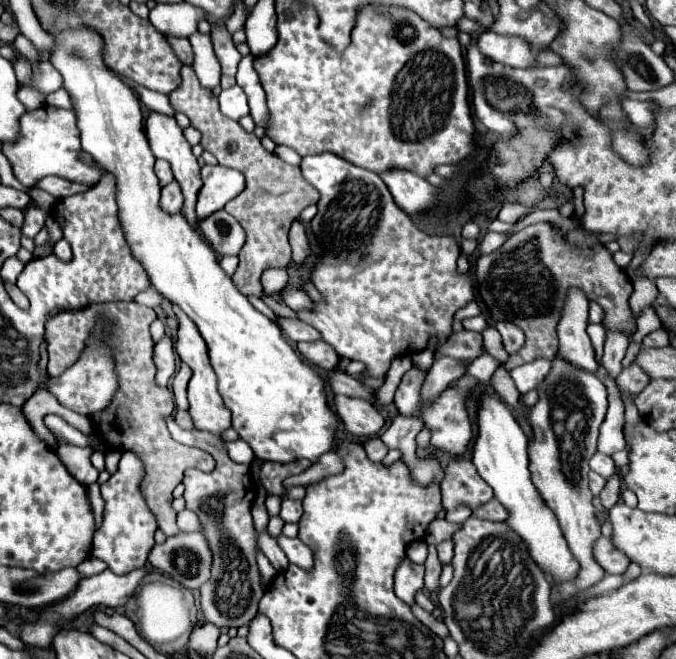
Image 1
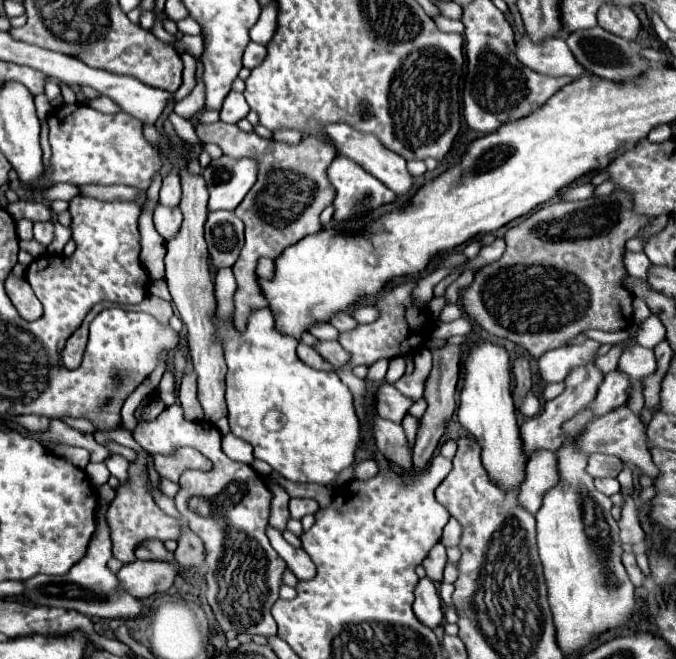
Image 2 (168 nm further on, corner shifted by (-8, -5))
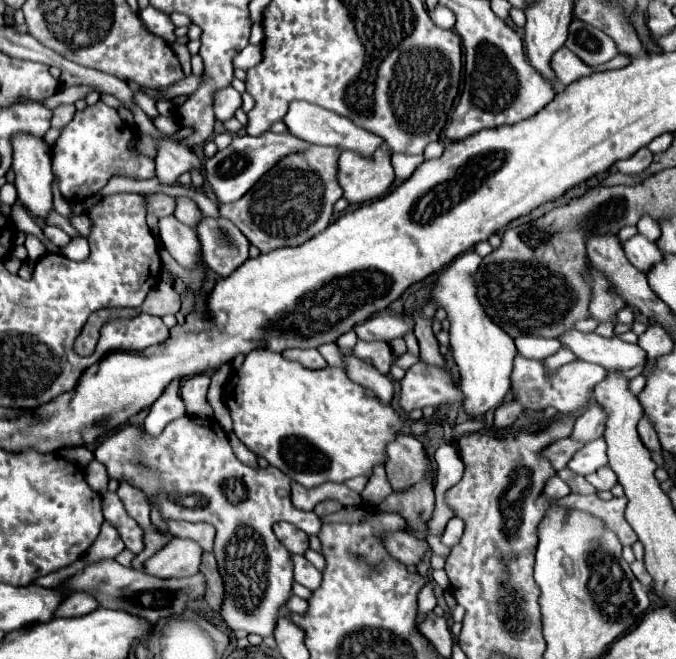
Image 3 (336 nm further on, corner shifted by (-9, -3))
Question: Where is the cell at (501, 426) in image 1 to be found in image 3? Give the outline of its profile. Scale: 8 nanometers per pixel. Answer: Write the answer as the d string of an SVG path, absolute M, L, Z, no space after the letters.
M469 250L469 252L463 252L461 256L457 256L453 262L451 262L451 266L449 266L449 272L441 272L441 276L439 276L439 280L437 280L437 288L433 290L433 300L429 302L429 306L433 308L433 310L437 310L437 308L445 308L447 310L447 318L451 320L451 350L453 350L453 358L455 358L455 362L457 362L457 368L459 368L459 374L461 374L461 392L463 392L463 410L471 416L471 418L477 418L477 416L485 416L487 412L491 412L491 410L495 410L495 408L499 408L501 404L503 404L503 400L505 400L505 396L507 396L507 392L511 390L511 372L513 372L513 358L515 358L515 354L517 354L517 348L515 348L515 344L513 344L513 338L511 336L507 336L507 332L503 332L497 324L493 324L487 316L485 316L485 312L483 312L483 308L481 308L481 304L479 304L479 300L477 300L477 296L475 296L475 286L473 286L473 282L471 282L471 274L479 268L479 264L481 264L481 256L477 254L477 252L473 252L473 250Z

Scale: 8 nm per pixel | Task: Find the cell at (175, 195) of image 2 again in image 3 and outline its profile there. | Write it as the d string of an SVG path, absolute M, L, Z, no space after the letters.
M181 196L181 198L175 198L175 218L179 218L183 224L195 228L203 216L191 198Z

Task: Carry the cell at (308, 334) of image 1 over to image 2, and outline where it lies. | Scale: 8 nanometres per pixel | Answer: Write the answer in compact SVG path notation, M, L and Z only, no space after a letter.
M318 342L316 350L324 360L328 360L334 366L334 370L350 364L350 354L338 342Z

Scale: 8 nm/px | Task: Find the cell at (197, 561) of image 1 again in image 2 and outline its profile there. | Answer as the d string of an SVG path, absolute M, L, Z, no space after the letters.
M156 538L152 540L144 540L136 546L136 558L138 560L168 560L168 562L174 562L174 556L164 548L164 544Z

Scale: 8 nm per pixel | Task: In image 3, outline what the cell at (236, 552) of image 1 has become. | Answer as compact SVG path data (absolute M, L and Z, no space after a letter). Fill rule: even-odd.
M189 416L169 422L153 440L141 438L137 426L125 426L95 448L95 458L107 466L109 478L127 480L141 488L149 500L157 498L163 520L211 524L215 528L213 554L225 586L219 610L223 622L231 630L245 630L263 638L273 636L281 606L291 596L293 566L289 550L275 538L271 526L285 520L308 536L317 536L321 528L315 512L303 512L291 504L291 480L271 466L253 470L241 464L215 420L197 424ZM199 494L207 500L207 506L197 506Z

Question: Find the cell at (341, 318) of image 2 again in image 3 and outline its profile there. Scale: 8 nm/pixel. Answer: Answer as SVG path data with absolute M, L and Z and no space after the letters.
M377 314L367 318L363 324L357 324L355 334L359 340L385 340L391 342L393 338L405 336L407 332L413 332L413 316L411 314L401 314L401 316L391 316L391 314Z

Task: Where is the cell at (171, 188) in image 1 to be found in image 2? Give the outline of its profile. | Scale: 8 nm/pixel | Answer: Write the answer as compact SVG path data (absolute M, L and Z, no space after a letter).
M162 204L156 206L156 210L154 210L154 226L156 226L158 234L166 242L172 240L178 234L180 224L182 224L180 208L168 208L168 206L162 206Z

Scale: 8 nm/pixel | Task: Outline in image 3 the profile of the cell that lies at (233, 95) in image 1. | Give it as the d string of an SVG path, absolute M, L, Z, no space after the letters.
M223 88L215 94L215 118L225 122L229 118L235 116L235 112L241 108L243 100L241 100L241 94L235 90L235 88Z

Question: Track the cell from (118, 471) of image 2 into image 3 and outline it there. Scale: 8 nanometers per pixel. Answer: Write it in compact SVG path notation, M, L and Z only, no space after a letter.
M121 480L117 494L123 500L129 516L135 518L143 528L149 528L151 526L151 522L149 522L149 498L145 496L145 492L141 488Z

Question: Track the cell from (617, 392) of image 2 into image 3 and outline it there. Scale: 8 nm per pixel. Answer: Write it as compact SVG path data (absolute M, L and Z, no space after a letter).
M591 400L585 412L579 414L579 418L575 420L575 428L571 436L581 442L591 442L603 436L605 422L607 422L607 412L603 412L603 406L597 400Z

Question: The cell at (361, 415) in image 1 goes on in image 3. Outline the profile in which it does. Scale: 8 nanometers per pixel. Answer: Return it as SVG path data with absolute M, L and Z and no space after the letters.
M399 434L387 444L385 470L393 490L405 490L423 480L429 468L423 444L413 434Z

